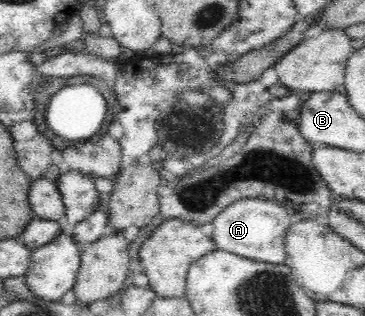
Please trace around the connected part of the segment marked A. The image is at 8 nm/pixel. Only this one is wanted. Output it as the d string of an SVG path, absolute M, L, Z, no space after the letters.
M244 199L236 201L228 209L218 213L211 223L214 225L211 238L214 239L218 249L249 260L269 264L285 263L285 239L291 224L290 213L284 206L262 199Z

